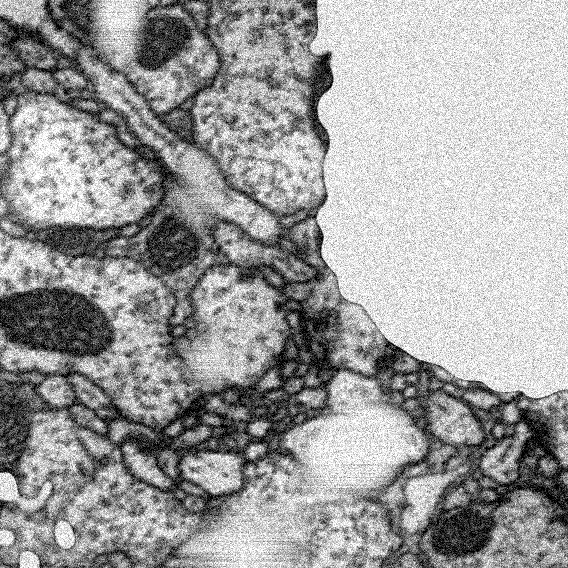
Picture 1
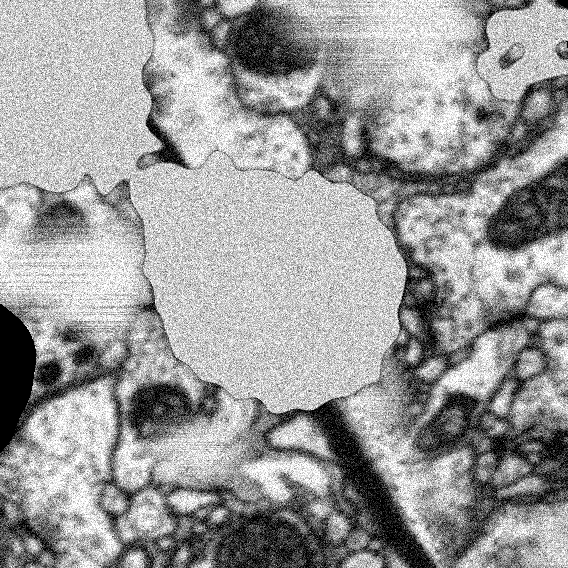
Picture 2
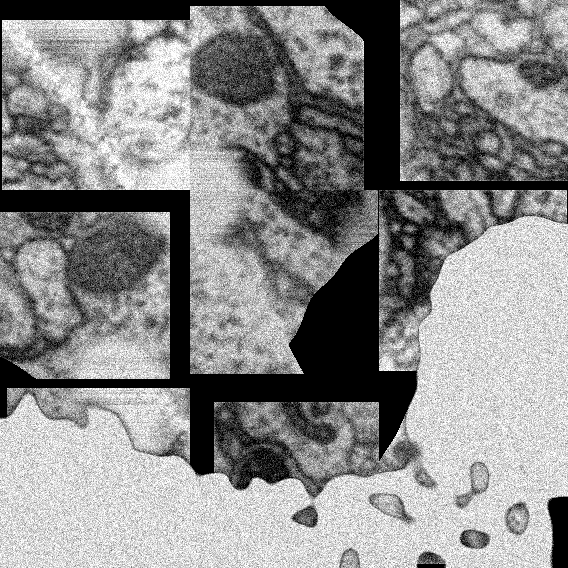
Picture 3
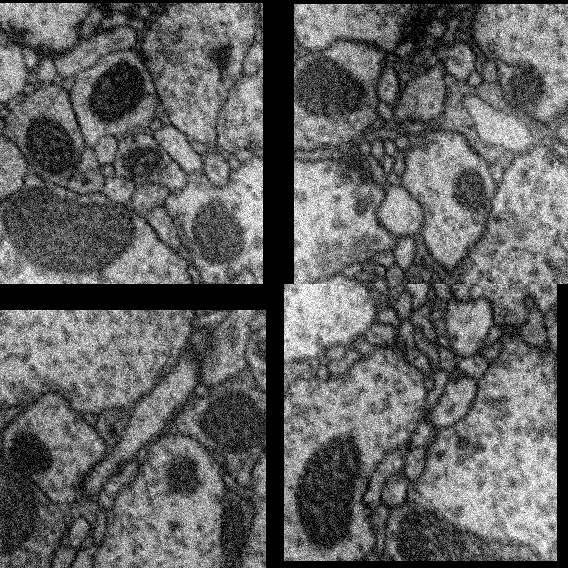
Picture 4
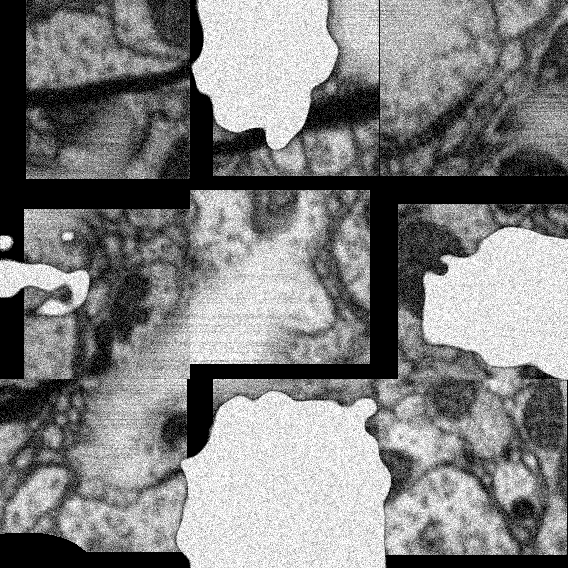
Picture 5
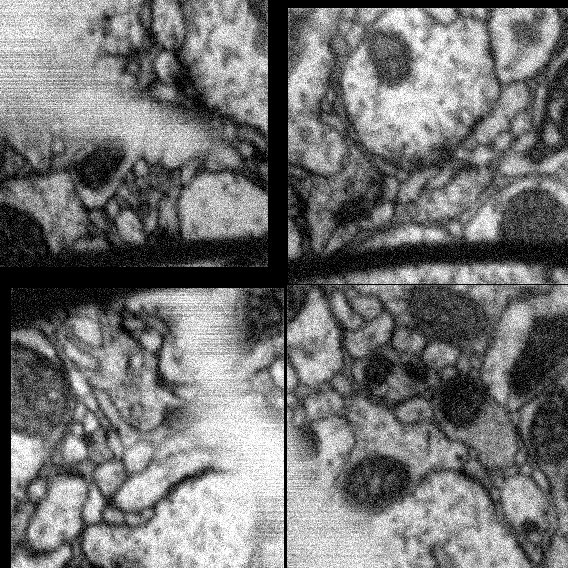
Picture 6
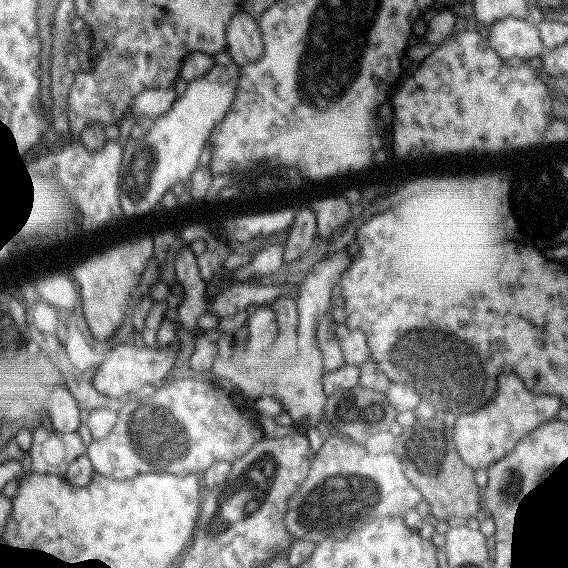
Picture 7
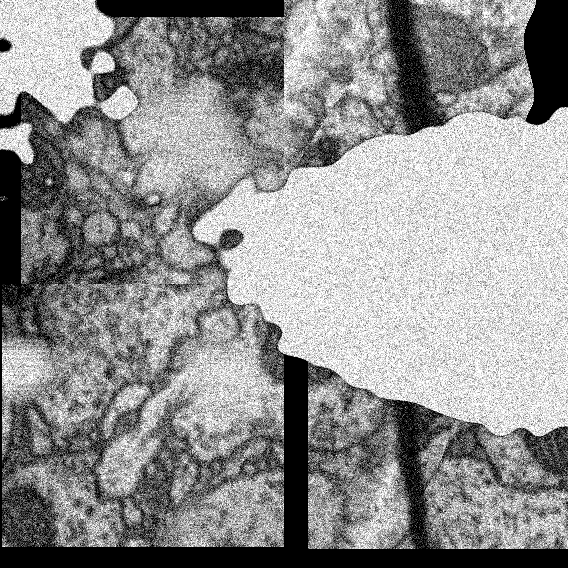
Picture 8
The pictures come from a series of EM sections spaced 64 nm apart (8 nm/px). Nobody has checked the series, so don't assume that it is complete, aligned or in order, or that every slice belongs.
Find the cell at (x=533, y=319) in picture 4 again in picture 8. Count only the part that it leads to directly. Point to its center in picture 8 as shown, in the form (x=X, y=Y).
(x=41, y=443)

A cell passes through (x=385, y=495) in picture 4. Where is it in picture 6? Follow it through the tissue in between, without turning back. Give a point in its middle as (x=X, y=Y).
(x=169, y=29)

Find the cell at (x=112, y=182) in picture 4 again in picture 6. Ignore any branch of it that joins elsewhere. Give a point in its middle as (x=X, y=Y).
(x=439, y=352)

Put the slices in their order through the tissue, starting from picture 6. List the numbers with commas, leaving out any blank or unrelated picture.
6, 5, 2, 7, 3, 8, 1, 4

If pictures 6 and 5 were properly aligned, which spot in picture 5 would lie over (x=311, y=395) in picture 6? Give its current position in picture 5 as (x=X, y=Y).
(x=140, y=237)

